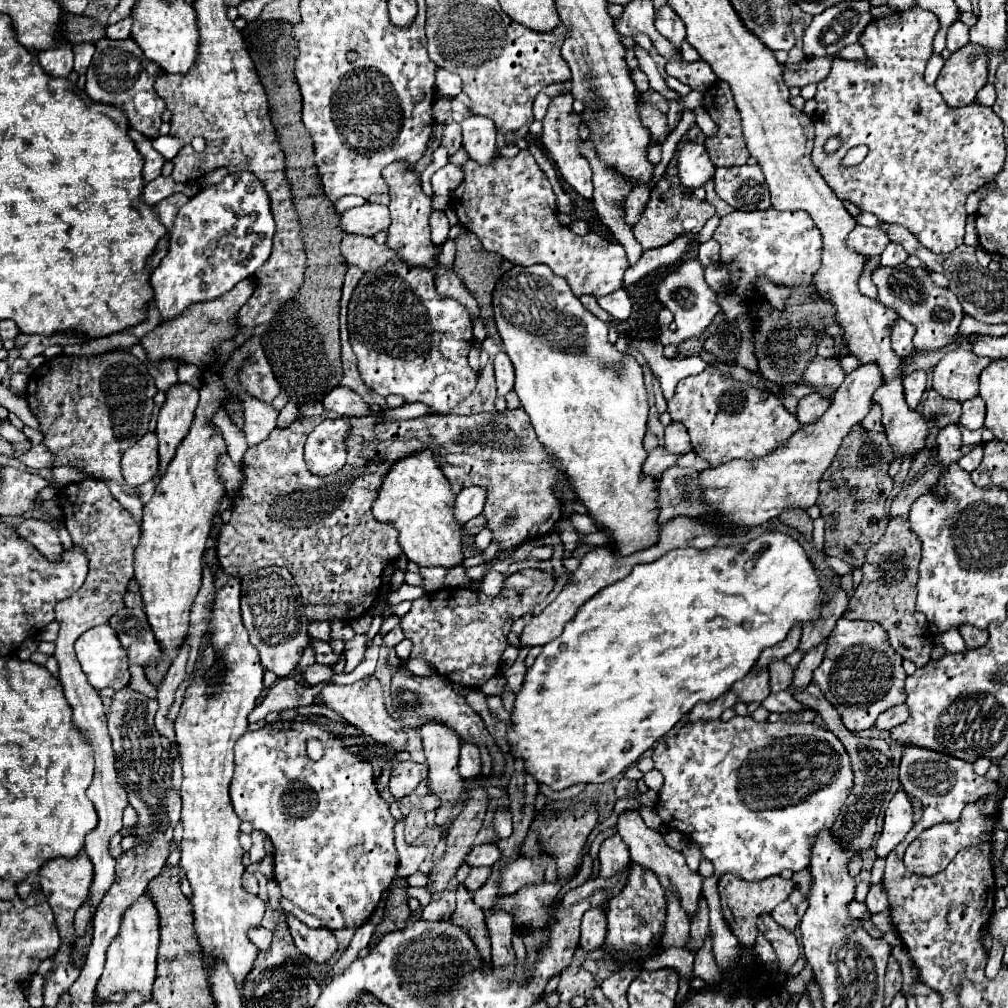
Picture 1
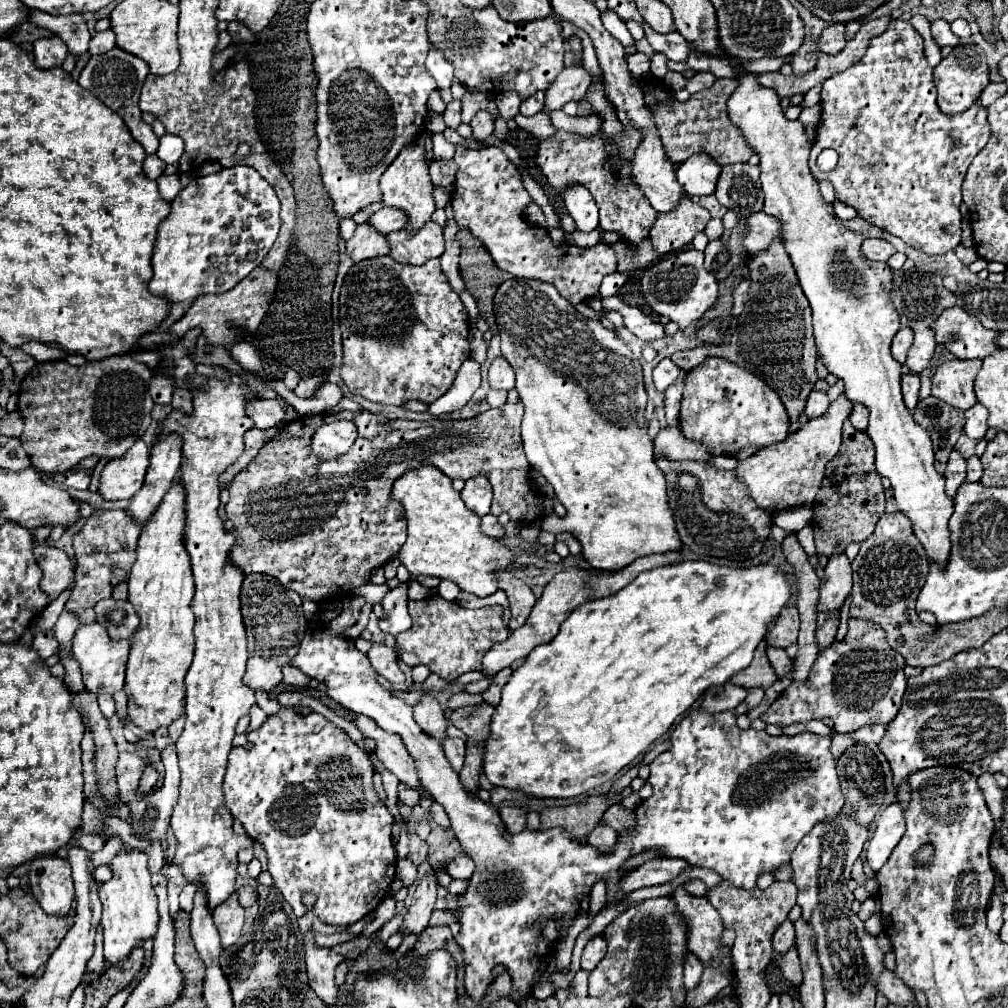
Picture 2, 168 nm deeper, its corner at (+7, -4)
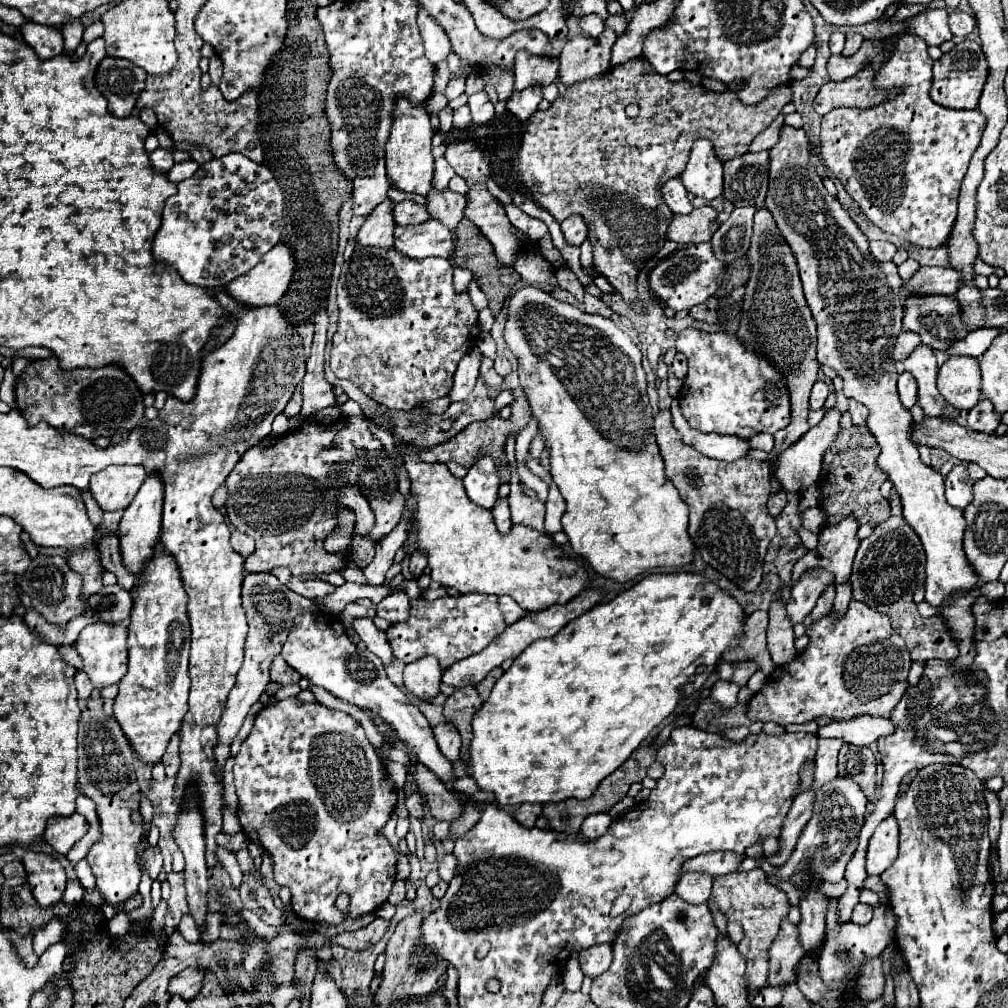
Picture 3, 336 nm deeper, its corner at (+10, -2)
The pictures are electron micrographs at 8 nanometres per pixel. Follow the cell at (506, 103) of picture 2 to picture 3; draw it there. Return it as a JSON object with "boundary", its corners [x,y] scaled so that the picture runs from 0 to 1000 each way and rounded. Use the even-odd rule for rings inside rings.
{"boundary":[[[517,52],[511,58],[511,89],[517,91],[529,83],[549,83],[553,77],[553,58],[537,58]]]}

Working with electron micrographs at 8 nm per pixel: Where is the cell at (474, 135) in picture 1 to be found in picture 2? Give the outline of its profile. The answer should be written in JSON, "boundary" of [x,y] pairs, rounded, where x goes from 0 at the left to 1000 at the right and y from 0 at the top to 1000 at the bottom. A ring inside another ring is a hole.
{"boundary":[[[474,111],[468,121],[466,121],[468,129],[470,129],[470,137],[478,139],[478,137],[484,137],[488,135],[490,131],[490,115],[486,111]]]}

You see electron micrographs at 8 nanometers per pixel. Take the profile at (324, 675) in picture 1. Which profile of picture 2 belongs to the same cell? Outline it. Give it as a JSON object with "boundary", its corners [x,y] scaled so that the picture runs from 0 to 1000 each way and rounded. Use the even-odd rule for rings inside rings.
{"boundary":[[[284,659],[284,661],[280,663],[280,667],[282,667],[282,679],[288,679],[288,681],[296,681],[296,683],[300,683],[300,681],[304,681],[304,679],[308,677],[308,673],[302,671],[302,667],[294,665],[294,663],[288,661],[288,659]]]}

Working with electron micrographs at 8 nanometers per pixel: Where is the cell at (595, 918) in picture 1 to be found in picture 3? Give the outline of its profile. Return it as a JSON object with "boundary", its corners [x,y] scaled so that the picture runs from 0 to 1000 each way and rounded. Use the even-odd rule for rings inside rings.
{"boundary":[[[592,937],[586,940],[580,940],[574,948],[578,966],[590,970],[596,964],[600,964],[606,956],[606,937]]]}

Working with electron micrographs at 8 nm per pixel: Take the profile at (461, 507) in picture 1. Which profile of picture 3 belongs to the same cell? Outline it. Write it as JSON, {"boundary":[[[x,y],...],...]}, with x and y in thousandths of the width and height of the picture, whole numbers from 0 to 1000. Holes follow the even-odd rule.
{"boundary":[[[487,454],[475,456],[469,464],[465,464],[459,474],[461,488],[465,496],[475,500],[477,504],[489,504],[495,486],[495,474],[491,470],[491,458]]]}

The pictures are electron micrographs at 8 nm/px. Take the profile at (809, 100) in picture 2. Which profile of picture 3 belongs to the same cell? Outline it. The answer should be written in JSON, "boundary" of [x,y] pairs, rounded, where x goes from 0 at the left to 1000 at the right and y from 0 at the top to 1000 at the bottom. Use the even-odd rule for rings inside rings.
{"boundary":[[[840,34],[840,44],[836,48],[836,56],[846,56],[852,46],[856,44],[856,36],[854,34]]]}

